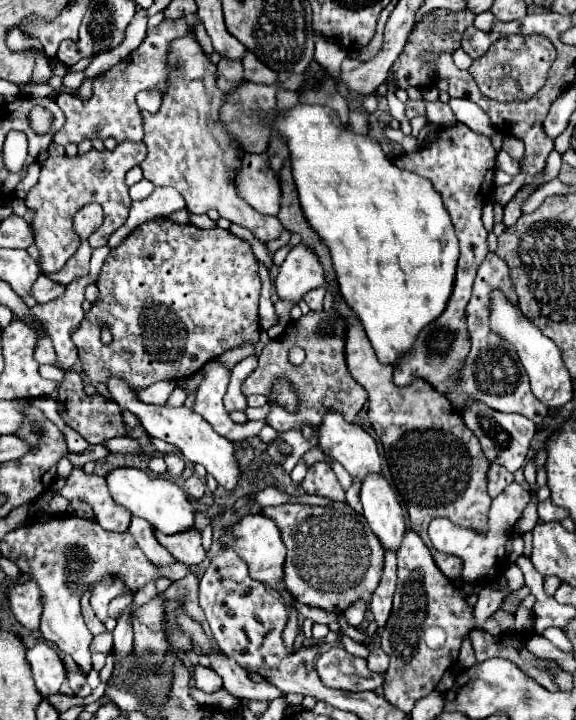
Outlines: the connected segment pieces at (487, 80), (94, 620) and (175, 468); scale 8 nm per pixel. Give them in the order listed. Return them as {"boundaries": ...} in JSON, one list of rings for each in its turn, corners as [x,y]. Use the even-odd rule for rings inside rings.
{"boundaries":[[[[512,34],[512,36],[502,36],[500,40],[496,40],[484,56],[472,62],[472,66],[478,74],[478,88],[482,90],[484,96],[498,102],[522,102],[534,96],[542,88],[554,60],[556,60],[556,48],[550,40],[546,40],[546,36]],[[504,64],[510,64],[512,68],[508,76],[502,74]]],[[[90,590],[84,591],[81,596],[80,605],[82,610],[82,615],[86,626],[90,630],[93,636],[102,634],[106,631],[105,625],[95,616],[92,607],[90,605]]],[[[166,454],[164,460],[166,460],[166,466],[168,466],[170,478],[172,478],[172,480],[180,478],[180,474],[182,474],[182,470],[184,470],[184,460],[182,460],[178,454]]]]}

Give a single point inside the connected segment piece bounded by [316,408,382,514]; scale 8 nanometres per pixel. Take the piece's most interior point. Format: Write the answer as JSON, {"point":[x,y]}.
{"point":[349,443]}

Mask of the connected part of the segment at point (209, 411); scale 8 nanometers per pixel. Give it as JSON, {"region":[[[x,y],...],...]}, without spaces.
{"region":[[[214,358],[200,372],[202,372],[202,384],[196,390],[194,410],[202,418],[206,418],[218,434],[222,434],[224,438],[228,438],[232,442],[258,436],[260,428],[267,425],[266,419],[237,424],[230,420],[230,416],[222,404],[222,396],[226,392],[226,386],[228,386],[230,374],[232,374],[230,368],[226,368],[224,362]]]}

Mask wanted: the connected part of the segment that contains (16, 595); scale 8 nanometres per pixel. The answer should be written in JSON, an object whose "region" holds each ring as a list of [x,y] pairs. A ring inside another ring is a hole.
{"region":[[[36,582],[12,584],[10,588],[6,588],[6,606],[22,626],[26,626],[28,630],[38,628],[42,602],[40,602],[40,590]]]}

